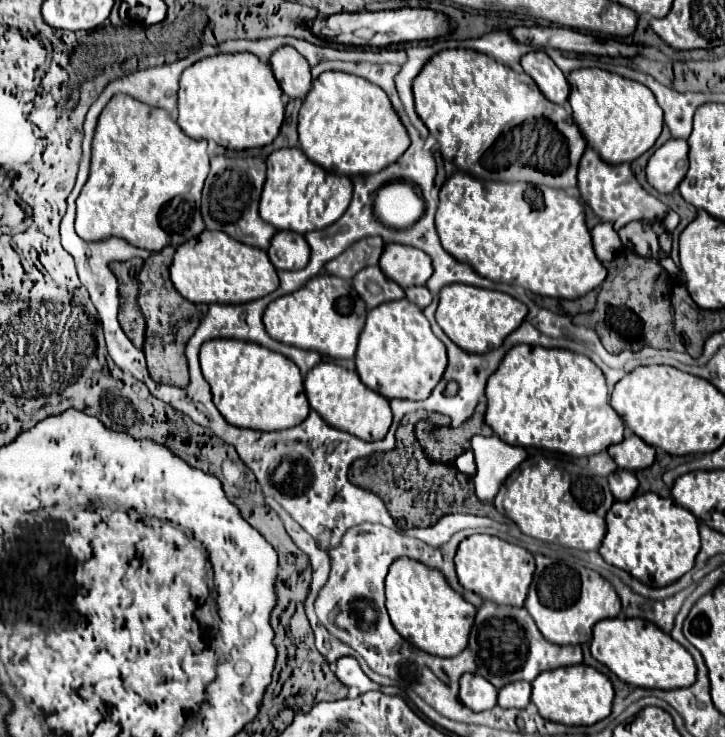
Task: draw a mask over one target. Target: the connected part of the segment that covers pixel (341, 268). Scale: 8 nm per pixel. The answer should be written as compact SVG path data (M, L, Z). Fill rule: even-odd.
M379 236L363 238L355 244L351 244L343 254L333 258L325 264L325 272L339 276L343 280L351 280L361 268L375 266L379 262L383 250L383 240Z

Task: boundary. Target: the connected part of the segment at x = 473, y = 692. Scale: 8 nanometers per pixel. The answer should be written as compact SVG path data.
M465 674L459 680L459 700L477 712L489 710L497 704L497 690L493 684L489 684L483 676L475 674Z

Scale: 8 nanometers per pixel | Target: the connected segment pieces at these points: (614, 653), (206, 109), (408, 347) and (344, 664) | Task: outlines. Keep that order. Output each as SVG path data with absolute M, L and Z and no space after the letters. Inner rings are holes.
M607 618L597 622L593 628L591 654L613 674L617 674L619 680L631 686L677 690L695 682L693 656L667 632L661 632L661 628L641 618Z
M249 52L217 54L211 58L203 58L181 74L177 124L191 138L215 140L219 146L235 148L235 150L261 148L261 146L273 142L273 138L279 134L279 128L283 124L283 114L285 114L283 92L275 80L271 68Z
M401 298L367 312L367 320L359 334L355 362L361 382L385 398L425 400L445 372L447 354L443 342L431 332L425 314L415 304Z
M343 656L343 658L339 658L337 660L337 678L345 684L345 686L357 686L361 692L369 692L369 690L381 690L381 692L385 692L385 694L399 694L401 690L399 688L395 688L395 686L379 686L379 684L375 684L373 680L369 680L365 674L363 674L363 670L361 670L361 666L359 666L359 662L353 658L353 656Z

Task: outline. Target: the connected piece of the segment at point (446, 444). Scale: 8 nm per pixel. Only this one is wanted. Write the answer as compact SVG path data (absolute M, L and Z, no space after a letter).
M481 400L473 416L465 424L461 424L461 428L441 428L441 426L433 428L433 424L429 422L419 422L415 426L415 434L423 450L427 452L427 458L433 462L453 464L457 456L471 450L471 438L475 434L491 436L493 430L483 420L485 408L487 408L485 400Z

